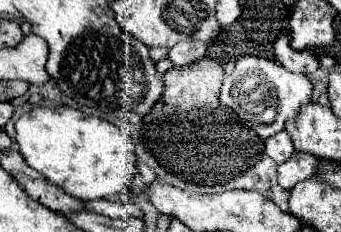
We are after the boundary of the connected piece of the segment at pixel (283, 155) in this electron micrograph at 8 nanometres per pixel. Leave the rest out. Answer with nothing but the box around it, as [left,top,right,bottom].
[264,132,294,164]

